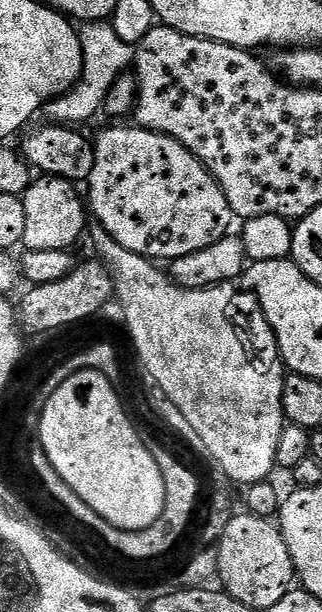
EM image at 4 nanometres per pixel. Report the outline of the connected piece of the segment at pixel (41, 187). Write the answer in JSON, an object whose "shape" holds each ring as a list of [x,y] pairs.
{"shape":[[[41,175],[30,182],[21,196],[27,221],[23,228],[23,247],[25,251],[39,249],[59,249],[67,251],[76,248],[76,243],[86,234],[87,203],[76,191],[74,184],[57,175]]]}

